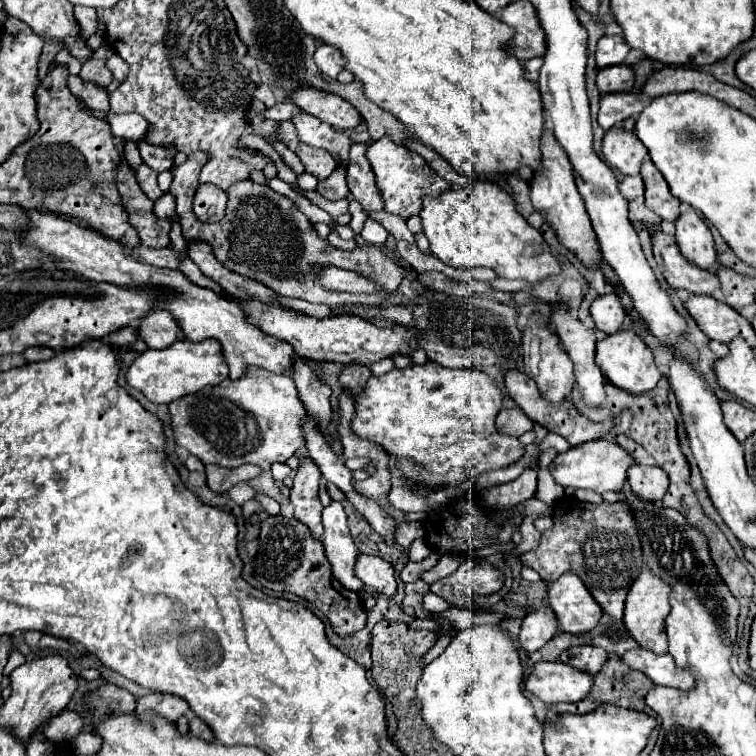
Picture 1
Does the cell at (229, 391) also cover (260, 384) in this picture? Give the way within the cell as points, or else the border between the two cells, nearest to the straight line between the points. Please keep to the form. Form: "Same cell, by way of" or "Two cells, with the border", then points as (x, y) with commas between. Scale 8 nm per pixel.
Same cell, by way of (244, 387)

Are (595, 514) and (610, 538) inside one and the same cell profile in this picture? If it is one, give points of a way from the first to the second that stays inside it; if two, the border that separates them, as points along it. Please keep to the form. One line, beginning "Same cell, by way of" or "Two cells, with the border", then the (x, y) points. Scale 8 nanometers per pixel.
Same cell, by way of (606, 524)

